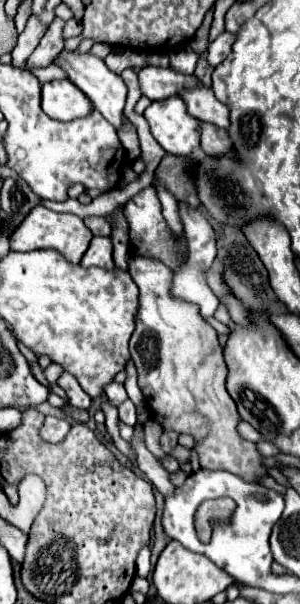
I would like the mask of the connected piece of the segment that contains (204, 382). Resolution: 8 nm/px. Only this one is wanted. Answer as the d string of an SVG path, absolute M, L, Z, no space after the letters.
M132 257L132 259L130 259L130 269L128 269L128 273L132 275L134 283L136 283L138 289L140 289L140 309L138 309L138 315L136 315L136 329L134 329L132 339L130 339L130 355L132 355L132 359L134 359L134 363L136 363L136 369L138 369L138 387L140 387L140 391L142 391L144 399L146 399L146 405L148 405L154 413L158 413L158 415L152 415L152 419L158 421L160 427L162 427L164 431L176 431L178 435L190 435L190 437L194 437L194 441L196 441L194 451L198 453L198 459L200 459L200 467L202 467L202 469L224 469L224 471L230 471L230 473L238 475L240 479L244 479L244 481L248 481L248 483L252 483L252 481L258 483L260 477L266 477L266 475L268 475L268 469L262 465L262 455L260 455L256 443L250 443L250 441L242 439L240 433L236 431L238 421L240 421L240 415L238 415L238 411L236 411L236 403L232 401L232 397L228 395L228 391L226 391L226 387L224 387L228 369L226 369L226 363L224 363L224 357L222 357L222 347L220 347L220 341L218 341L218 333L200 317L200 311L198 311L196 305L186 303L186 301L178 301L178 299L172 299L172 297L170 297L170 285L172 285L174 271L172 271L170 267L166 267L162 261L156 261L156 259L134 259L134 257Z

